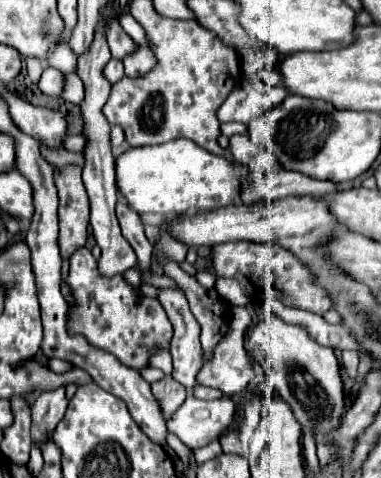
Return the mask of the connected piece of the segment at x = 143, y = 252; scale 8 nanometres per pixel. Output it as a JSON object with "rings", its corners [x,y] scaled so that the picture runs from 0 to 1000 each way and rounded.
{"rings":[[[315,414],[310,418],[310,431],[304,431],[304,452],[310,452],[310,464],[315,464],[315,477],[320,477],[320,490],[325,498],[341,506],[341,515],[352,519],[357,536],[362,536],[362,548],[378,565],[388,565],[394,556],[394,544],[399,544],[399,510],[388,506],[383,490],[378,490],[378,469],[373,469],[373,456],[341,439],[341,431],[331,431],[331,423]]]}

